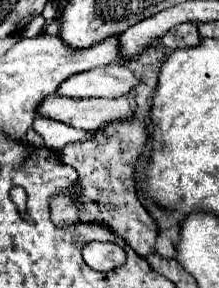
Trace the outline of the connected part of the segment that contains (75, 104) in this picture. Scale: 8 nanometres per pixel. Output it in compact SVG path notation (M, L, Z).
M125 93L117 99L65 99L51 95L37 109L41 115L63 121L77 129L97 131L109 123L121 123L133 119L133 93Z

